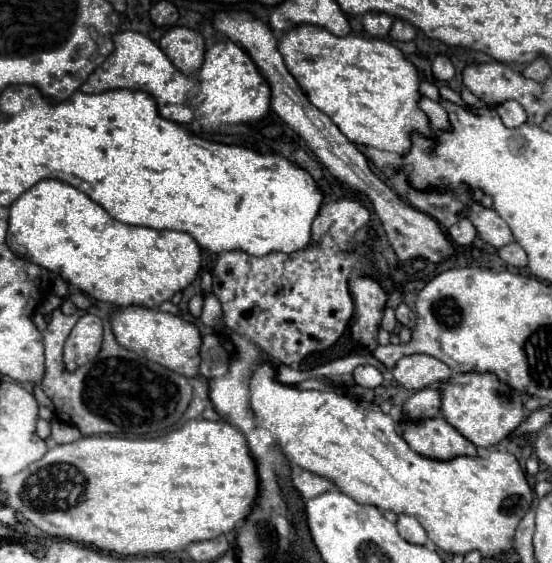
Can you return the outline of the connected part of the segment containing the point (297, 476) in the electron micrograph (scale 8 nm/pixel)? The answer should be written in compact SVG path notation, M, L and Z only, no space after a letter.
M299 466L291 468L291 480L293 480L293 486L301 492L301 496L305 500L309 500L313 496L319 496L319 494L335 488L331 480L321 478L317 474L313 474L313 472L307 472L307 470L299 468Z

